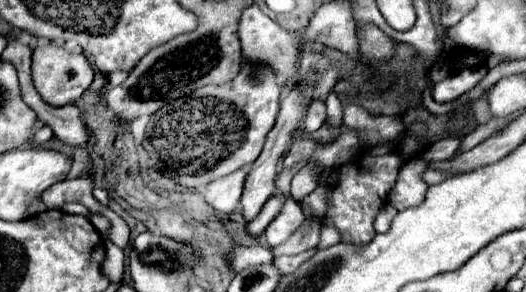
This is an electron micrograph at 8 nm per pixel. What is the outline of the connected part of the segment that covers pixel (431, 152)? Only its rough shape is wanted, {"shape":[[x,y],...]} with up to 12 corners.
{"shape":[[446,138],[424,150],[424,158],[446,160],[452,158],[460,140]]}

